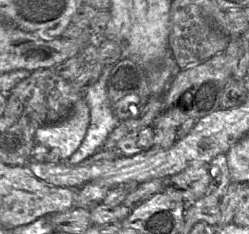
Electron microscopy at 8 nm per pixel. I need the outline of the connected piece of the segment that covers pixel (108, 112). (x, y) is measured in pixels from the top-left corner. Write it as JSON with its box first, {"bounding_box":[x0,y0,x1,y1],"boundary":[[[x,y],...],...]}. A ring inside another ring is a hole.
{"bounding_box":[67,65,120,165],"boundary":[[[104,65],[99,79],[84,93],[90,110],[90,122],[81,145],[67,160],[71,165],[79,164],[100,151],[109,134],[120,122],[107,98],[106,84],[111,69],[112,65]]]}

